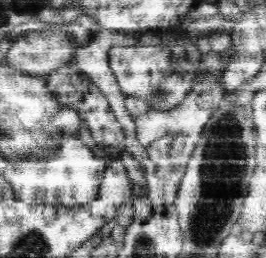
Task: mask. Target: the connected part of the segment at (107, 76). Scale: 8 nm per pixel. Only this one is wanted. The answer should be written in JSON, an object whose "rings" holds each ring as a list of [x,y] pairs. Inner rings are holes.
{"rings":[[[97,30],[97,34],[95,39],[88,44],[82,44],[81,48],[74,52],[74,56],[72,56],[72,67],[75,67],[80,73],[85,75],[89,81],[92,81],[97,88],[99,88],[107,98],[108,104],[116,117],[116,120],[120,123],[122,127],[122,132],[124,133],[124,138],[126,140],[126,152],[131,154],[140,164],[143,164],[143,167],[152,171],[154,164],[148,158],[148,154],[146,153],[146,147],[142,146],[140,142],[138,142],[136,138],[137,133],[137,124],[135,123],[135,119],[133,116],[127,111],[125,107],[125,95],[121,88],[119,87],[119,80],[113,74],[112,70],[109,66],[109,51],[112,46],[138,46],[143,43],[143,39],[139,36],[134,36],[130,34],[124,34],[112,30]]]}

